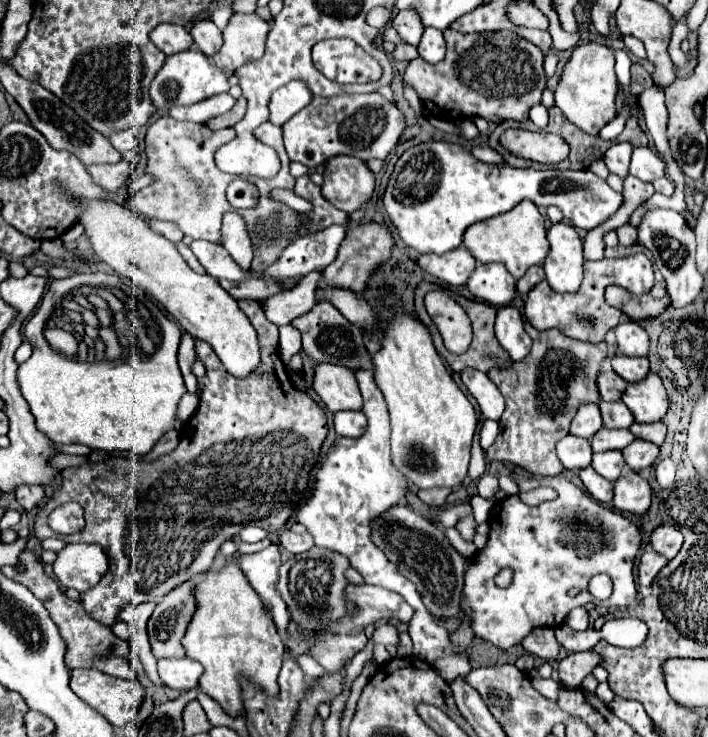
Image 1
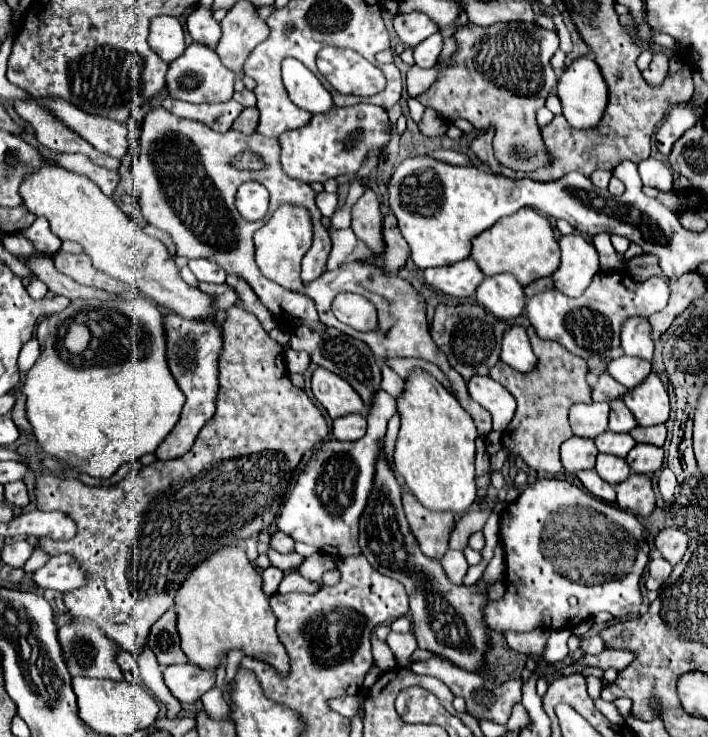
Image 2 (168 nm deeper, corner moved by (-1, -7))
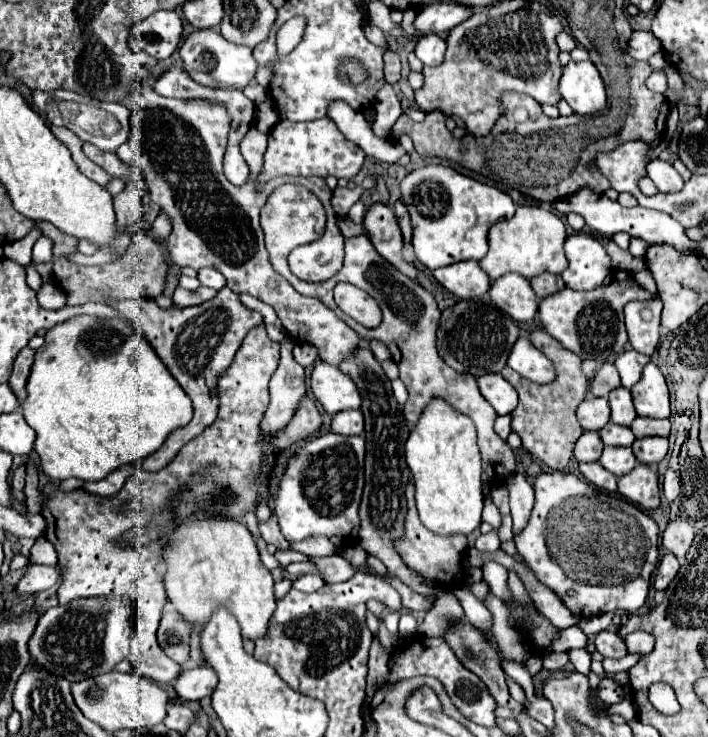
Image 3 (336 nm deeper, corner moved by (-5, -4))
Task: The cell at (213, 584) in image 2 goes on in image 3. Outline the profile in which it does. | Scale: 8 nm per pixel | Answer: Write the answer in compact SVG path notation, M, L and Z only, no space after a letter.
M195 516L189 526L171 534L171 544L165 548L163 558L167 562L167 596L191 628L203 628L215 610L227 608L237 618L243 638L259 640L267 636L269 620L275 612L273 578L259 560L255 538L245 524Z

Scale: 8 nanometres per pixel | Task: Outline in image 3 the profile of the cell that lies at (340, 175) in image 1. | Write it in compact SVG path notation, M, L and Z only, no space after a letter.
M373 202L365 214L363 226L371 244L387 262L391 262L399 272L409 278L417 276L417 268L413 264L407 264L401 256L403 240L395 212L391 212L383 202Z

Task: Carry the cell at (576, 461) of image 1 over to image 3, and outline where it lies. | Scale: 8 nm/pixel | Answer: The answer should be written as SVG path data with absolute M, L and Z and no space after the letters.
M583 432L573 448L573 456L579 464L581 462L597 462L601 452L603 452L603 442L599 438L599 432Z

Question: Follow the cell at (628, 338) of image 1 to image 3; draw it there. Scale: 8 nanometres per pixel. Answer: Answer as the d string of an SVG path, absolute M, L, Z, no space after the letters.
M661 300L651 302L629 302L625 306L625 326L629 334L629 344L633 350L651 356L659 342L659 316Z

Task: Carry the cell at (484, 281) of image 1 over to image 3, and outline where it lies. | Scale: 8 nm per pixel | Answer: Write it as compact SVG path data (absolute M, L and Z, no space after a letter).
M505 274L489 288L491 300L517 322L527 322L537 312L537 298L521 274Z

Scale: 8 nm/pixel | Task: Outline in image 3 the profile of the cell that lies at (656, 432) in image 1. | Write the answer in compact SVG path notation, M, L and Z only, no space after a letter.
M635 418L631 424L635 438L645 436L669 436L669 420L655 420L655 418Z

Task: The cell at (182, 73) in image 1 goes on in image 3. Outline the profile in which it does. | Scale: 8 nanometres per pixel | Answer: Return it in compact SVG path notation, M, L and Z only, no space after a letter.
M195 30L189 38L185 38L181 44L181 60L183 60L183 68L187 70L191 80L195 80L197 84L203 84L203 86L211 86L211 88L243 90L251 82L251 78L255 76L255 70L257 70L257 64L251 56L251 48L229 44L215 30L205 30L205 32Z

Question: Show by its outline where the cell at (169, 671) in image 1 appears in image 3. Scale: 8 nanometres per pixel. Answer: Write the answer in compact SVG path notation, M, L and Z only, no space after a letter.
M209 666L185 668L173 682L173 688L181 700L203 700L217 688L217 672Z

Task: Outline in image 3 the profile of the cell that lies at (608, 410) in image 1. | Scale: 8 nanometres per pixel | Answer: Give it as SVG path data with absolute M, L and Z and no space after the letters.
M615 388L607 396L611 406L611 422L621 426L631 426L631 422L637 418L637 412L631 402L631 392L625 388Z

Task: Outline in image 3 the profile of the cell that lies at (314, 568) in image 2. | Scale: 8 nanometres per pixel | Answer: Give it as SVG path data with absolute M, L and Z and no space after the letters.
M301 574L293 580L293 586L301 592L315 592L319 586L323 586L323 578L317 574Z

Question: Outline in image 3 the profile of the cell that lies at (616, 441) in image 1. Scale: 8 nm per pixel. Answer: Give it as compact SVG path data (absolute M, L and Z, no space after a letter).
M613 422L605 424L605 428L601 428L599 434L601 434L601 440L605 446L631 446L635 442L631 428L619 426Z

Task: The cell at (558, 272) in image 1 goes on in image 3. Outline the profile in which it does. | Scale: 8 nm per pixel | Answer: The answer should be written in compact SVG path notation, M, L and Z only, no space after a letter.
M575 232L565 240L565 256L569 266L563 270L561 278L571 290L593 290L603 284L611 270L605 246L583 232Z

